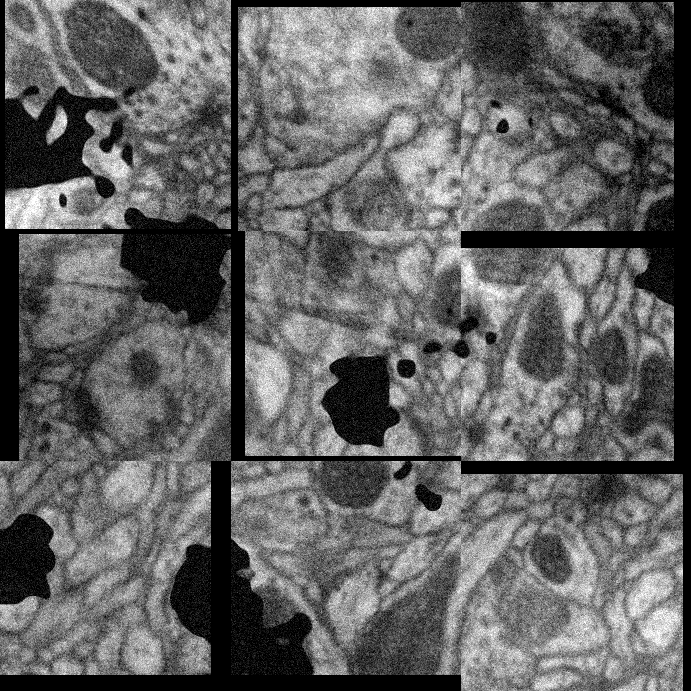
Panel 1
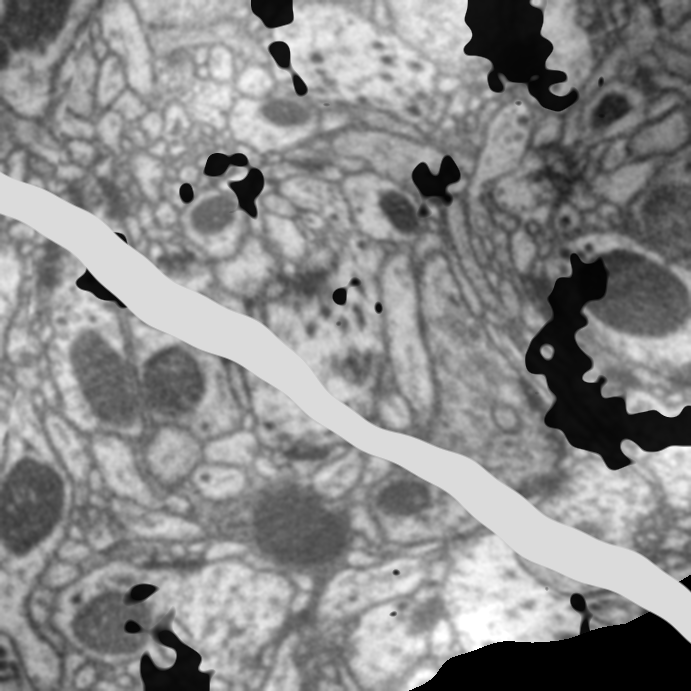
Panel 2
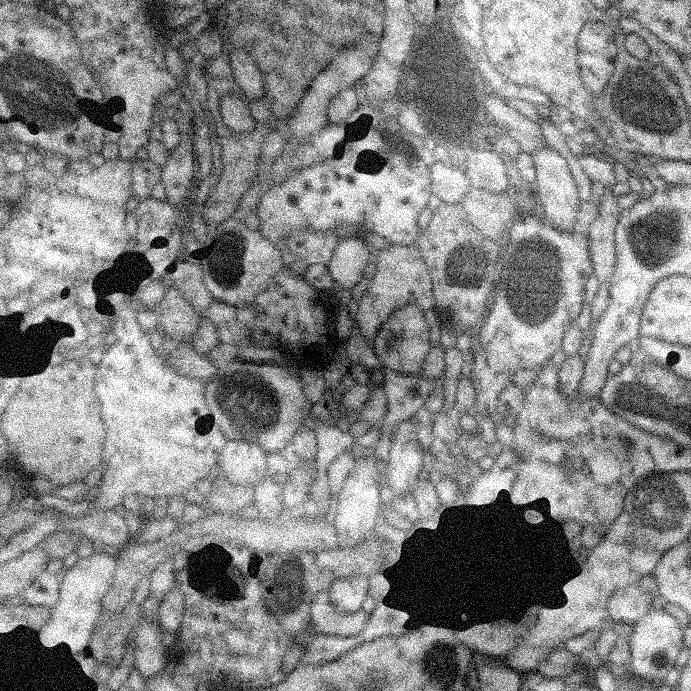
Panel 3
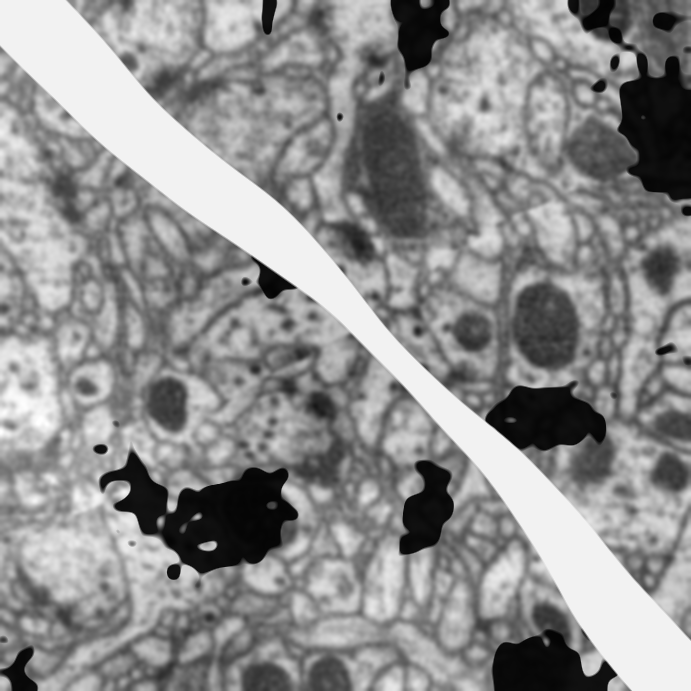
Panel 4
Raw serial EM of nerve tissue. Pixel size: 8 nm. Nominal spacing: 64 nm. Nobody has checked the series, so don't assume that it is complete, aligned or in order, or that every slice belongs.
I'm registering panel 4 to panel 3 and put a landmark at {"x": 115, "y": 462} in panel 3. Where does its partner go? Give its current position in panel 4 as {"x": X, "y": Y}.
{"x": 147, "y": 587}

